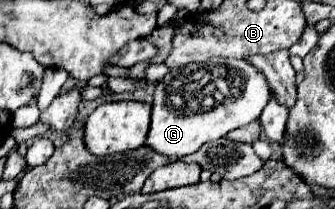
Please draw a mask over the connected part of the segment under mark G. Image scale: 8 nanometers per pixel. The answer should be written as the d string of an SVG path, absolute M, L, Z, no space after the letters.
M215 58L213 62L209 62L209 66L215 66L215 76L217 82L215 86L233 86L239 90L241 96L229 96L223 100L223 104L215 104L207 112L199 112L199 114L183 114L183 110L173 110L167 106L165 98L167 98L167 84L165 80L161 80L155 86L155 94L153 94L153 112L151 112L151 128L145 140L145 146L155 150L157 154L163 154L171 160L179 160L183 156L189 156L193 152L197 152L203 144L213 142L215 138L223 138L227 132L241 128L253 120L257 120L265 108L265 104L271 98L271 88L267 86L267 78L255 68L251 66L247 60L237 60L237 58Z

